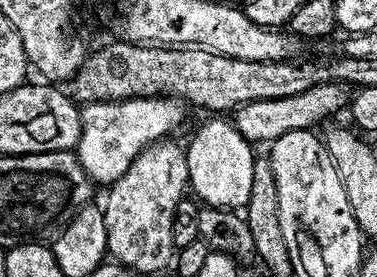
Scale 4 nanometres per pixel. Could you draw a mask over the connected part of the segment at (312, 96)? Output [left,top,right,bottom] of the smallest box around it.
[232,82,352,142]

